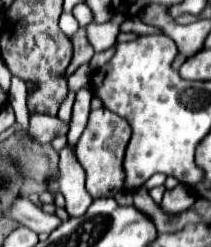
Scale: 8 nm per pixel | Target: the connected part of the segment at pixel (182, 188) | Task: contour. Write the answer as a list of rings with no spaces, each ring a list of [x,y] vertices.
[[[177,185],[175,189],[165,191],[165,197],[161,201],[161,209],[167,215],[177,215],[177,213],[191,209],[193,203],[195,203],[195,195],[191,193],[191,189],[187,185]]]

